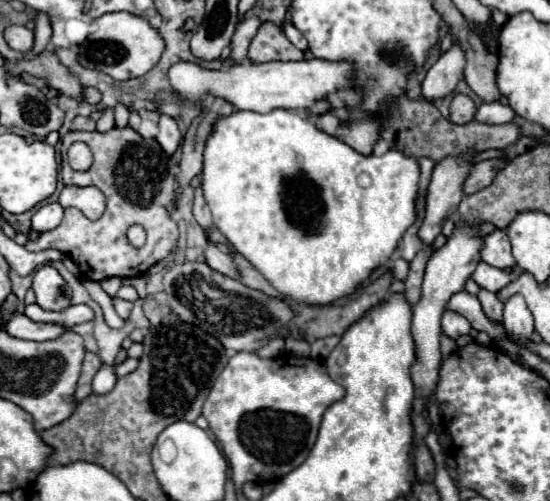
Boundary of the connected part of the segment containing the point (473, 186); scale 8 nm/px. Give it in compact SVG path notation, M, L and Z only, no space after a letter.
M488 159L488 161L476 163L476 165L472 167L472 171L470 171L466 183L464 183L464 193L466 193L466 195L472 195L472 193L478 193L478 191L482 191L484 187L488 187L504 165L506 165L504 159Z

